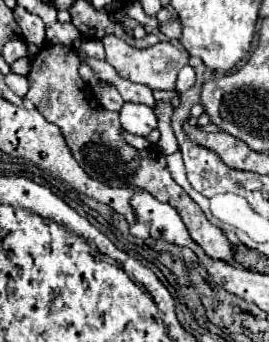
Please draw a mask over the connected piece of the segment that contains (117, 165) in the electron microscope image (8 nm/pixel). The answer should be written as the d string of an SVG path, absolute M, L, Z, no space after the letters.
M46 44L30 64L30 90L26 94L38 108L38 112L52 124L56 124L78 160L78 164L86 170L86 174L98 182L104 182L112 188L136 188L150 192L156 200L172 204L182 216L192 240L204 248L204 252L228 264L234 264L234 246L228 242L224 232L208 222L200 206L172 180L166 168L166 156L158 148L152 150L136 150L130 148L122 136L122 124L118 120L118 112L110 112L94 102L90 88L78 74L80 58L74 48L64 44Z

